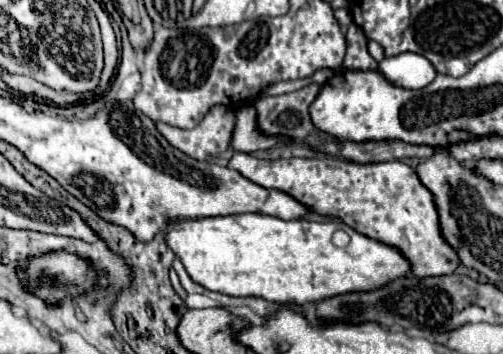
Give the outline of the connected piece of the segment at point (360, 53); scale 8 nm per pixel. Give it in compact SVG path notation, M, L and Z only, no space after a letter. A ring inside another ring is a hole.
M351 24L347 34L347 54L343 60L343 70L377 70L377 62L367 50L367 38L357 24Z

